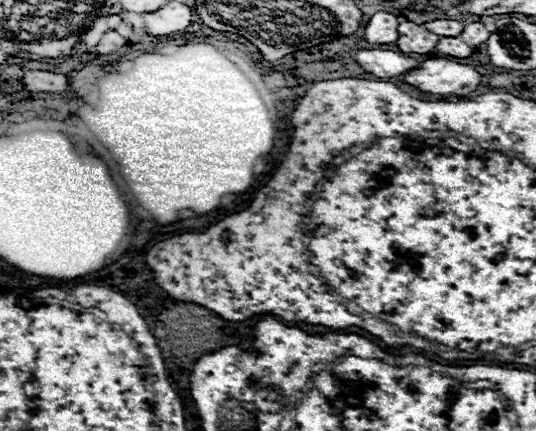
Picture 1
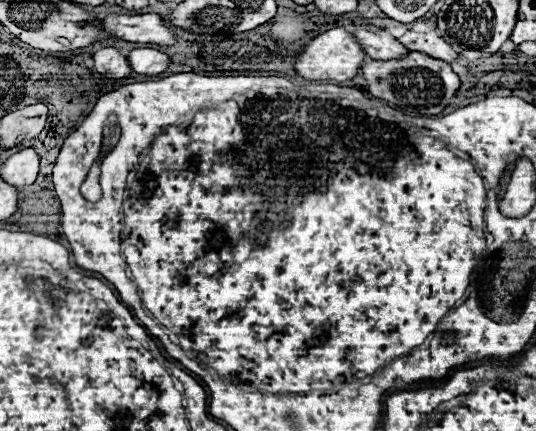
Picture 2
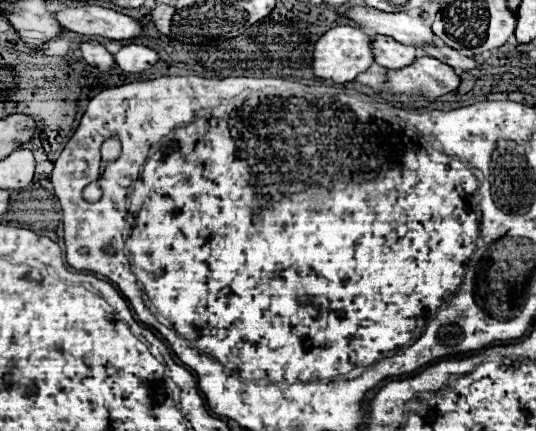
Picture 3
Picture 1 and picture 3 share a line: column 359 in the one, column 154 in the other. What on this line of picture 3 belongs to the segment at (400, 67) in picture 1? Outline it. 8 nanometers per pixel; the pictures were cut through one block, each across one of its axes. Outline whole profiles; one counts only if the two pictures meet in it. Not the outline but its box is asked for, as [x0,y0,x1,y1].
[114,44,158,72]

